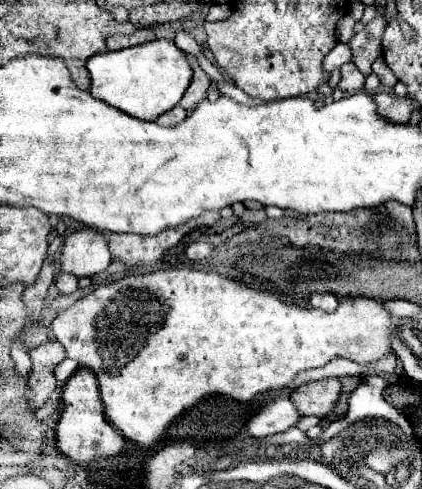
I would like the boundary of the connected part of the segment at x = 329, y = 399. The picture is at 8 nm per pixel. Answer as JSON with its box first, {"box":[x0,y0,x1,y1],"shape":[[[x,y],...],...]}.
{"box":[293,378,341,418],"shape":[[[323,378],[317,382],[309,382],[293,390],[293,404],[299,408],[301,416],[317,416],[327,418],[341,396],[341,380],[339,378]]]}

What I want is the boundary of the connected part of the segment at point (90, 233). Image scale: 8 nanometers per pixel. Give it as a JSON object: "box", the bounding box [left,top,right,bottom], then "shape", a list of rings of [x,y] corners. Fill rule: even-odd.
{"box":[59,228,111,278],"shape":[[[83,228],[65,238],[63,254],[59,258],[61,270],[77,278],[95,276],[111,264],[111,254],[105,236],[99,230]]]}

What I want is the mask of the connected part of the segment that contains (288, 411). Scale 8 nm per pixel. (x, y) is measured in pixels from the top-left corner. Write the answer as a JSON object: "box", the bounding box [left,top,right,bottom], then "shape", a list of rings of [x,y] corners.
{"box":[247,396,299,438],"shape":[[[277,396],[277,400],[269,400],[249,422],[247,430],[255,438],[265,438],[277,432],[285,432],[295,426],[299,420],[297,408],[291,404],[287,396]]]}

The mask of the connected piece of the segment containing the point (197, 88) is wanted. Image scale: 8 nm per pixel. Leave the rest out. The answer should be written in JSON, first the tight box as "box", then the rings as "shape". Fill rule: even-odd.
{"box":[179,56,211,110],"shape":[[[189,56],[189,62],[191,62],[191,66],[193,66],[195,76],[193,76],[193,82],[191,82],[189,90],[185,92],[185,96],[183,96],[181,102],[179,102],[185,110],[191,110],[191,108],[195,108],[195,104],[199,104],[201,100],[205,100],[207,90],[209,90],[209,86],[211,86],[211,78],[209,78],[209,76],[205,74],[205,70],[199,66],[197,58],[195,58],[195,56]]]}

